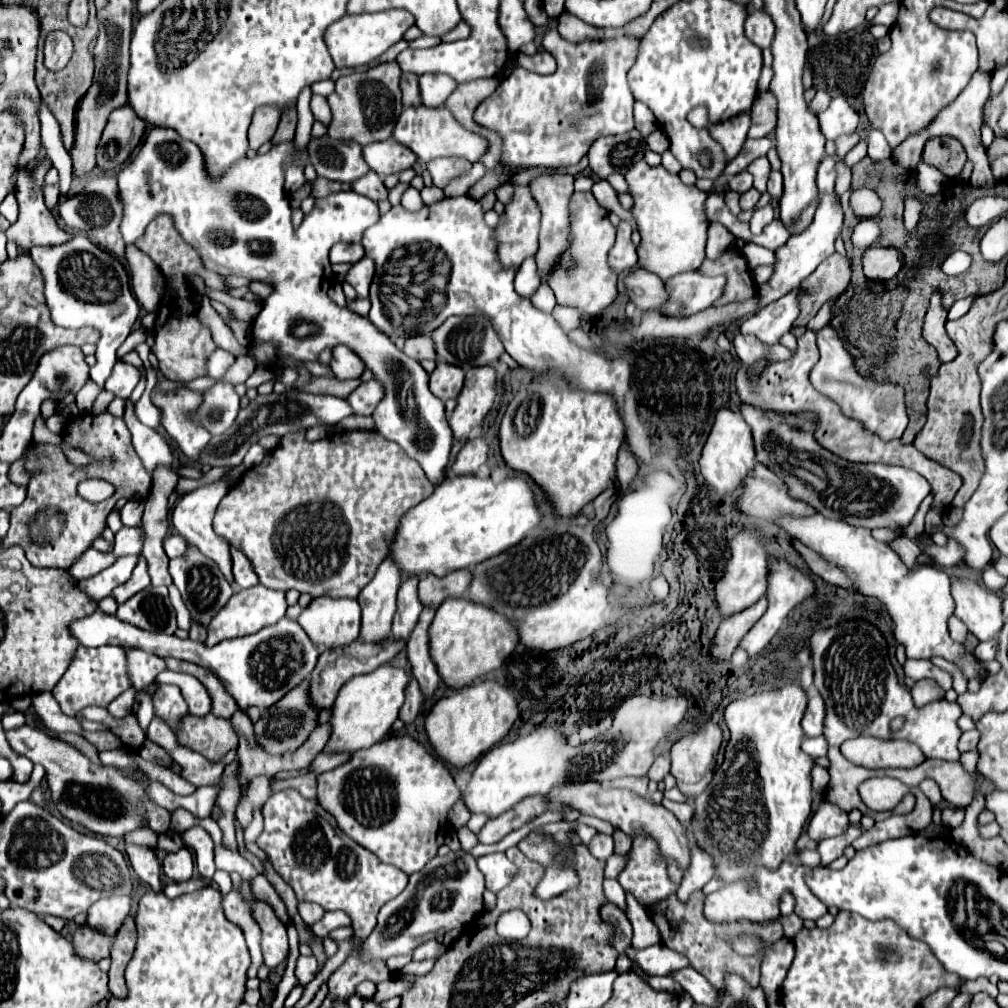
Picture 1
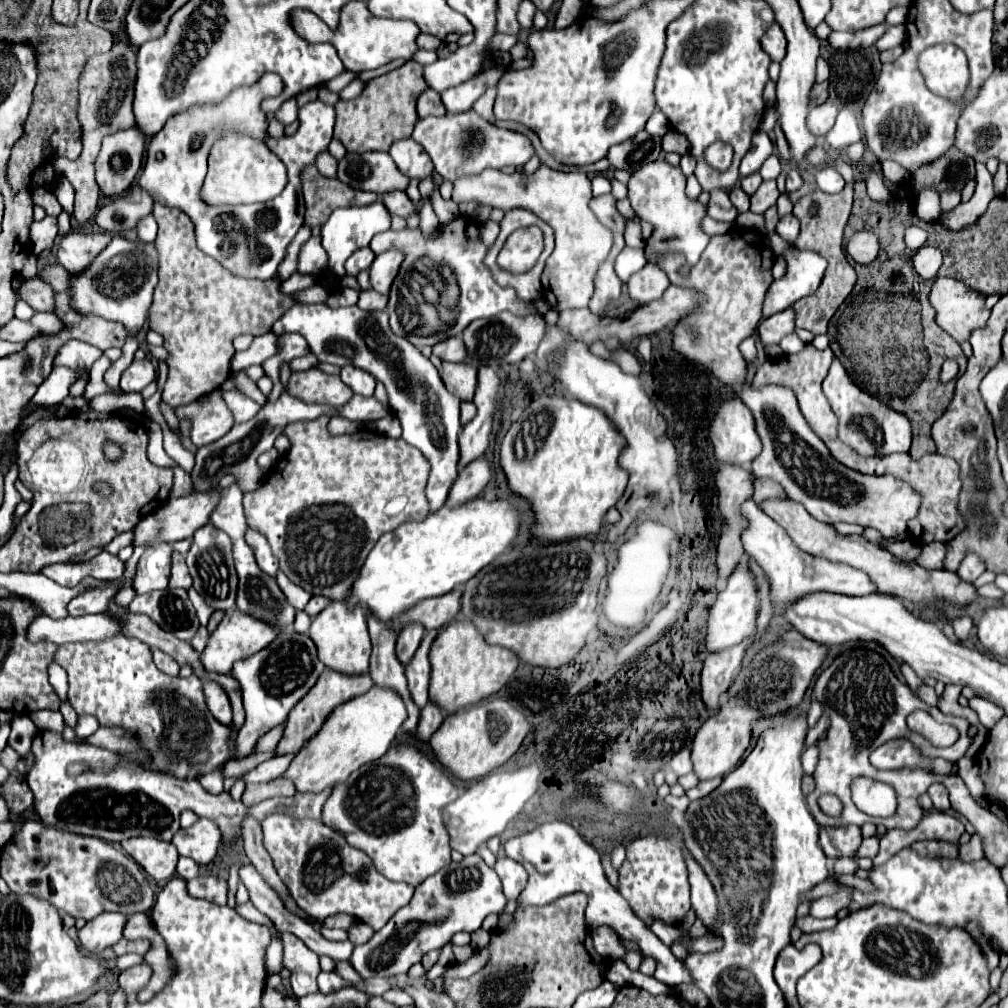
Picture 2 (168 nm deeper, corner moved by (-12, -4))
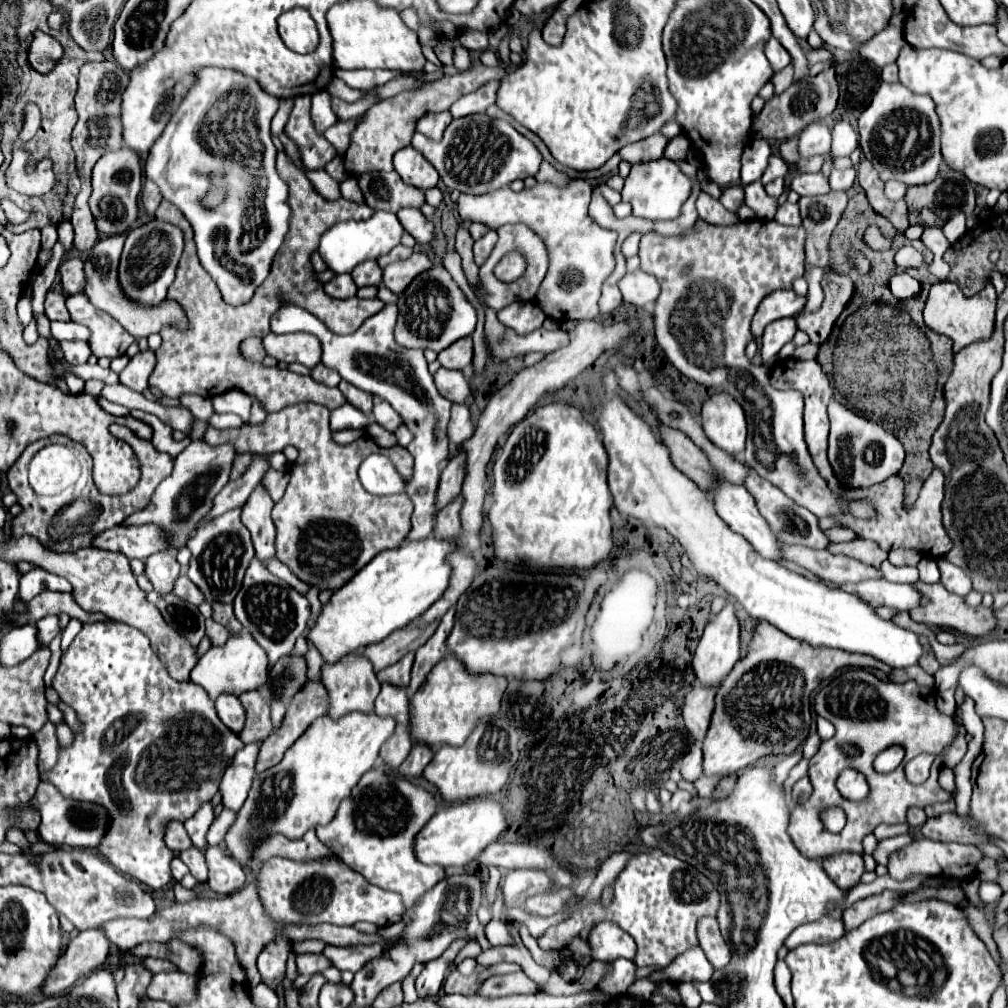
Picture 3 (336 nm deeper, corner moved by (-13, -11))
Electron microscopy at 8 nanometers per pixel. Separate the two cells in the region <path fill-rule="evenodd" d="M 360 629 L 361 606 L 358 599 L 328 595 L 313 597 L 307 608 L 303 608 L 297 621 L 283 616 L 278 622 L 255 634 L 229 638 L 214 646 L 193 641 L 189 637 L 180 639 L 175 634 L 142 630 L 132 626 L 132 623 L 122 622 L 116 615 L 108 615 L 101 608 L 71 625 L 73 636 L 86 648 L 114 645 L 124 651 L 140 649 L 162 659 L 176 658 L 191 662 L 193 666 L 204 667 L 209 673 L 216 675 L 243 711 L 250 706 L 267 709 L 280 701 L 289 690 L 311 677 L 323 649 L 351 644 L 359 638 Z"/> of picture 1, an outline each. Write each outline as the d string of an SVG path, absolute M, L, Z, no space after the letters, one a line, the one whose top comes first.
M317 596L312 598L307 608L303 608L297 622L306 631L310 640L318 646L318 649L347 646L359 638L361 606L357 598Z
M101 608L94 614L72 623L71 632L79 639L81 646L86 648L114 645L124 651L140 649L156 654L162 659L176 658L191 662L193 666L204 667L209 673L216 675L243 711L250 706L267 709L280 701L289 690L301 685L307 677L311 677L322 651L310 640L300 624L288 616L283 616L278 622L260 629L255 634L229 638L214 646L193 641L189 637L180 639L175 634L142 630L132 626L132 623L122 622L116 615L108 615Z

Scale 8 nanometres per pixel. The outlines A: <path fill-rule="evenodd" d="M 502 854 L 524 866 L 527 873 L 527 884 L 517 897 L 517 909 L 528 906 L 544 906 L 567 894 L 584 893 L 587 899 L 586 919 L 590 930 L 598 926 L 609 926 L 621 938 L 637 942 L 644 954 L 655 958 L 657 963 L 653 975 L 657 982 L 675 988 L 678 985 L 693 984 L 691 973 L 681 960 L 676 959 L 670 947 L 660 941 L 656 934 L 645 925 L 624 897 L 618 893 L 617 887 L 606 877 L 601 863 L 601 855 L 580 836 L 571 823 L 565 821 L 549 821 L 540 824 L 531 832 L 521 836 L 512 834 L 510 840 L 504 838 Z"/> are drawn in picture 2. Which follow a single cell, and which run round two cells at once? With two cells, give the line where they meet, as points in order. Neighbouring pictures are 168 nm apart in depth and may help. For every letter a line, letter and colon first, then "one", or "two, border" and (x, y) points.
A: one

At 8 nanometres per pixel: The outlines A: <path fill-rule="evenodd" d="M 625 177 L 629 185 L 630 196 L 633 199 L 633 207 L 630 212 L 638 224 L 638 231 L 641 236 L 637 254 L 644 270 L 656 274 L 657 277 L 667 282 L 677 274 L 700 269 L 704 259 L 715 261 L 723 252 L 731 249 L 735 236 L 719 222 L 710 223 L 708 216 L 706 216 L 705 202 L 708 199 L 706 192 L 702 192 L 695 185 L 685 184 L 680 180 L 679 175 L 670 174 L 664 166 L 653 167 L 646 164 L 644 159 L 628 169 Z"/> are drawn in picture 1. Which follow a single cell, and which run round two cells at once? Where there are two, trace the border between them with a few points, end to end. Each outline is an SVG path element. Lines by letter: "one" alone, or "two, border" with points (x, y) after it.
A: two, border (710, 223), (706, 233), (706, 257)

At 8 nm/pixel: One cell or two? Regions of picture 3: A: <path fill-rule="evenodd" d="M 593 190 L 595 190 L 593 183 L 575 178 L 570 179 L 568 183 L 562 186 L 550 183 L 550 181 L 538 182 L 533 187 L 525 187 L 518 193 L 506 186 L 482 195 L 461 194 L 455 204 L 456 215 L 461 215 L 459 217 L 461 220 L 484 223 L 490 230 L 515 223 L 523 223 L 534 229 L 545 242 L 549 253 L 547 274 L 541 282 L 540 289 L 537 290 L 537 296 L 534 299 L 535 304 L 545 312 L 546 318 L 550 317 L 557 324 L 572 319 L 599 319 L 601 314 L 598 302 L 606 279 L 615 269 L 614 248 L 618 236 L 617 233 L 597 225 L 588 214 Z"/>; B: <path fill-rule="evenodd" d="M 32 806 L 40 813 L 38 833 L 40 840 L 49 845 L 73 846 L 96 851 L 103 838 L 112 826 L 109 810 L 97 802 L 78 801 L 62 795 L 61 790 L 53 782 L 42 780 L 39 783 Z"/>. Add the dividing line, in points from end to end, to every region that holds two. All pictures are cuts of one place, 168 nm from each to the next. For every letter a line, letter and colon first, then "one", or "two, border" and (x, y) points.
A: one
B: one

